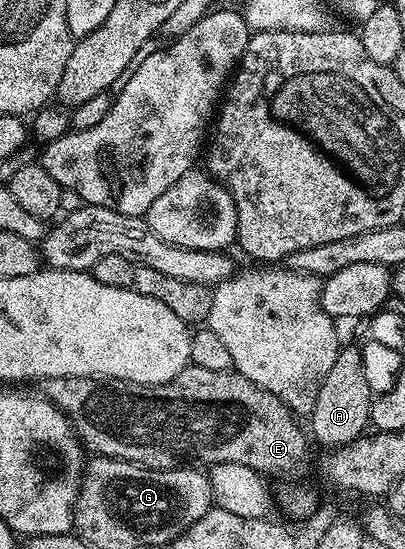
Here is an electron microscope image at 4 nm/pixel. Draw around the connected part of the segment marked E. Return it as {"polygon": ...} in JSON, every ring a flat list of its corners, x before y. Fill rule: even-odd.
{"polygon":[[190,364,175,376,175,380,158,386,114,382,102,377,47,378,43,386,44,397,64,412,78,438,97,456,136,462,148,470,175,470,182,464,200,464,205,468,215,464,243,464,262,476,295,474,309,460,310,439,307,434,305,439,293,411,279,396,233,370,210,372,207,368]]}

